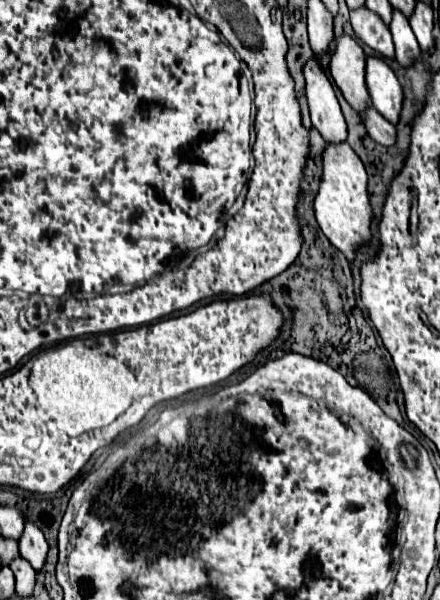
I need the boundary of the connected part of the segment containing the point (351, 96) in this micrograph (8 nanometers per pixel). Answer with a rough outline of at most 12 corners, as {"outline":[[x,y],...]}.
{"outline":[[355,37],[337,39],[329,71],[349,105],[369,105],[365,53]]}

